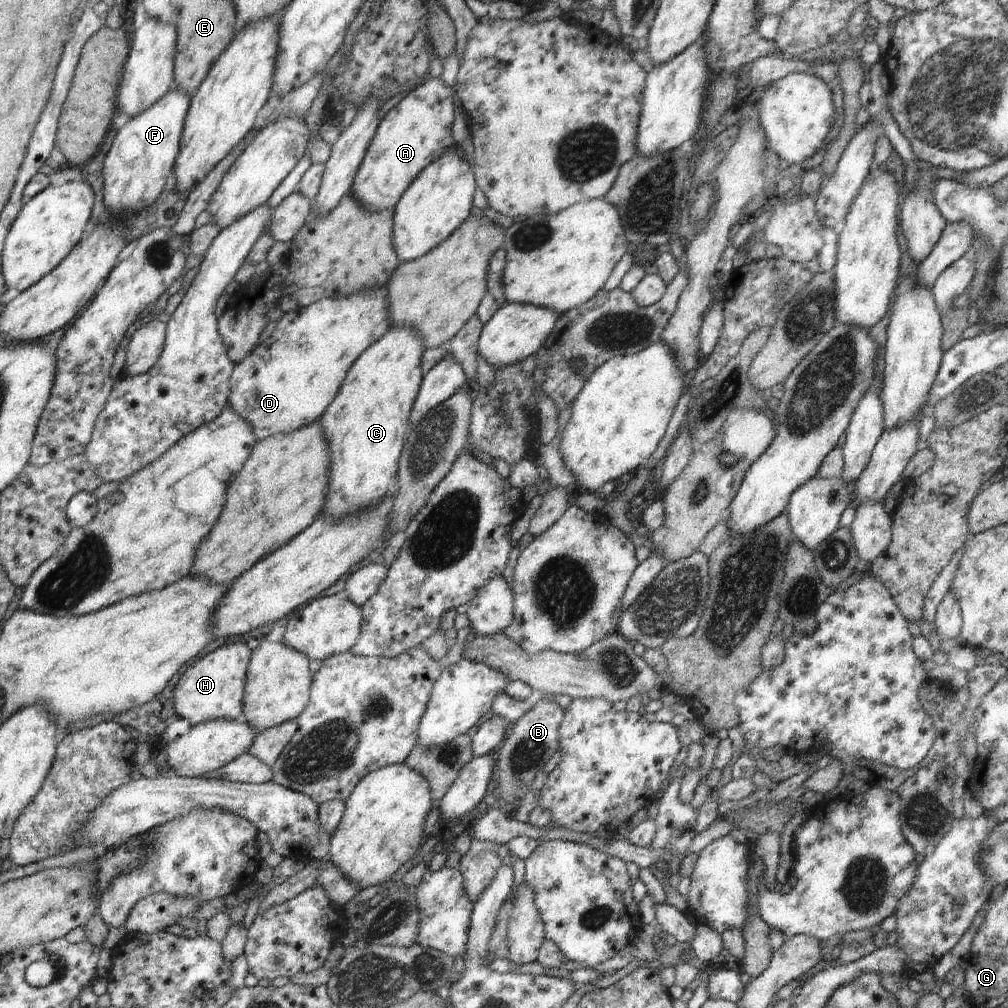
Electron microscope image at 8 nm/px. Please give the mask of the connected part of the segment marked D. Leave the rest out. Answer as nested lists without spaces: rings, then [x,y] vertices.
[[[378,287],[371,291],[360,291],[359,293],[354,293],[353,295],[339,299],[320,299],[307,307],[284,313],[272,334],[260,345],[253,348],[252,352],[244,360],[241,360],[239,363],[234,365],[229,380],[230,392],[228,397],[228,406],[250,427],[257,443],[261,443],[263,440],[270,439],[271,437],[290,434],[298,429],[319,422],[320,417],[326,412],[328,405],[339,393],[340,387],[343,385],[344,379],[346,378],[352,364],[356,362],[357,358],[369,346],[372,346],[372,344],[377,340],[380,340],[380,337],[384,336],[391,327],[391,320],[389,318],[389,310],[387,306],[388,303],[387,296],[385,295],[385,287]]]

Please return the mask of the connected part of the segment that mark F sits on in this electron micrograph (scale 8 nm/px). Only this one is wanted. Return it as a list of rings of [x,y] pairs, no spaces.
[[[173,88],[156,104],[132,117],[117,131],[104,158],[103,203],[110,214],[140,213],[151,207],[162,194],[168,176],[172,174],[191,97]]]

